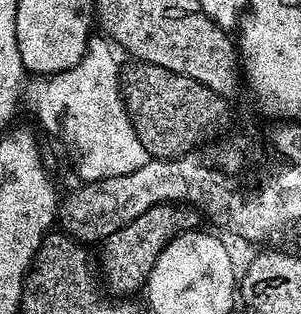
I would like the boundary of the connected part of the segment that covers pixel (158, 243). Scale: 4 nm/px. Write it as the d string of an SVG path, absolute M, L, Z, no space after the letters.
M161 203L108 236L101 244L100 271L101 274L102 271L106 274L105 290L118 297L133 296L130 295L133 291L141 292L146 286L146 278L152 271L152 265L156 263L156 257L179 232L199 230L198 218L200 219L200 212L196 207L184 203Z

